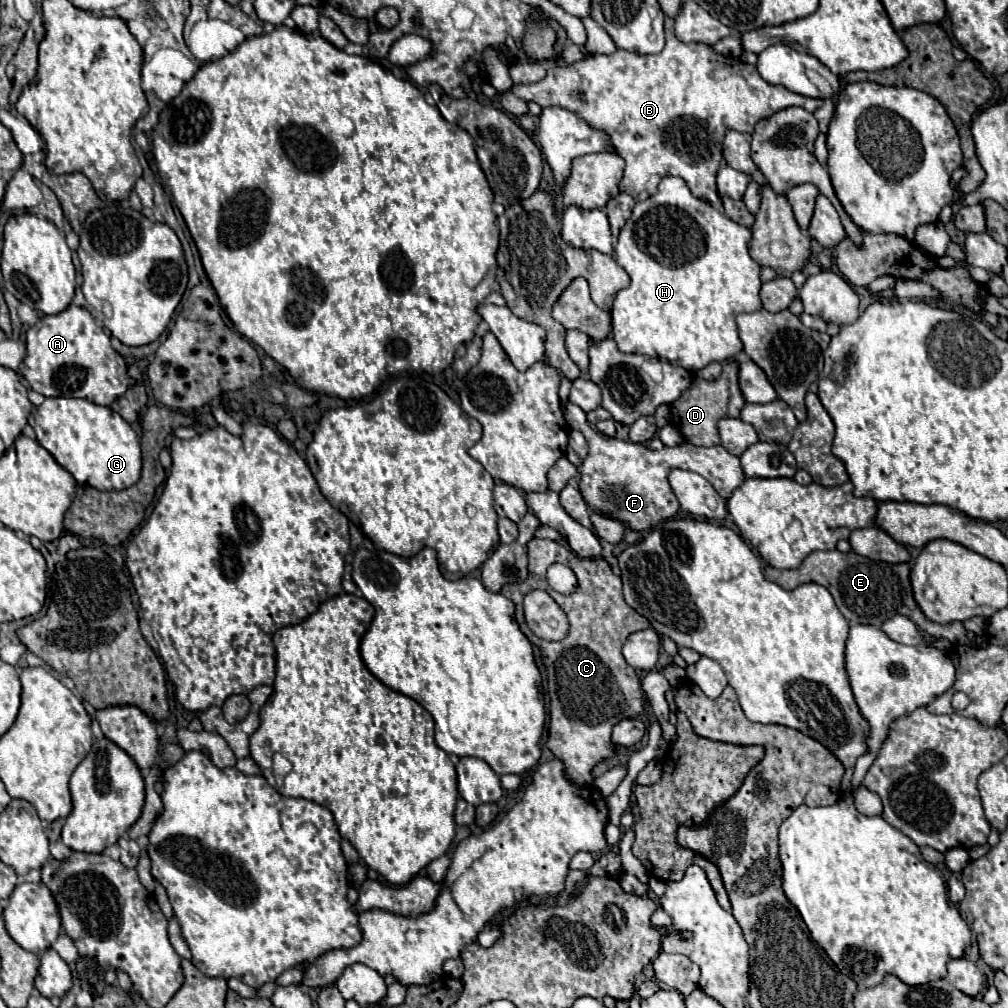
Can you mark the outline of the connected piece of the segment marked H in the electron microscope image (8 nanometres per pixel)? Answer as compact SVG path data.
M666 176L660 186L658 186L658 192L652 194L650 198L638 202L634 206L634 212L630 216L630 220L622 226L620 230L620 236L618 236L618 244L616 244L616 262L628 272L630 276L630 286L620 290L616 294L616 300L612 304L612 310L610 310L610 316L612 316L612 334L614 334L614 340L620 348L620 352L626 352L626 354L642 354L642 356L650 356L650 358L662 358L674 366L682 366L690 372L700 372L706 364L718 360L718 362L726 362L730 358L734 358L738 352L742 352L742 344L740 344L740 338L738 338L738 328L736 328L736 316L740 312L754 312L754 310L760 310L762 304L760 304L760 266L750 258L748 254L748 240L752 238L750 230L746 226L740 226L736 224L734 220L730 220L726 214L718 212L716 208L712 208L708 202L692 196L692 192L688 192L688 186L684 184L684 180L680 178L674 178L674 176Z

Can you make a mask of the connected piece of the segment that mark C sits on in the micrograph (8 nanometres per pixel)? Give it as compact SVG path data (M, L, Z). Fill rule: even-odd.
M534 538L528 544L530 558L530 576L524 584L506 584L504 596L510 598L516 606L516 622L524 636L538 646L542 664L546 668L548 696L550 696L550 726L546 748L564 764L566 778L576 786L592 784L592 768L604 760L614 756L612 744L612 728L624 720L642 714L644 710L644 692L640 688L640 680L632 666L626 664L624 656L620 656L620 646L626 636L648 628L648 620L632 610L622 596L622 580L612 574L608 562L604 558L584 558L574 556L570 548L560 542ZM554 562L566 564L578 576L578 590L570 596L562 596L548 588L546 568ZM532 590L548 592L556 604L564 610L570 620L570 632L566 638L558 642L544 642L536 638L524 622L522 600Z

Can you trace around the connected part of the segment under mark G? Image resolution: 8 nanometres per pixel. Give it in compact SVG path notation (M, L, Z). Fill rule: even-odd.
M46 398L34 414L34 432L38 442L56 458L56 462L66 468L78 484L90 484L98 490L124 490L138 482L142 470L140 456L140 440L132 426L114 410L106 406L98 406L90 400L82 398Z

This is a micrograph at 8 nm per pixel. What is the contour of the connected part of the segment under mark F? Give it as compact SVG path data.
M564 402L562 410L570 428L580 430L588 442L588 454L578 466L578 474L580 474L578 486L584 502L592 512L628 524L630 530L644 532L678 514L680 508L676 508L676 496L668 486L668 472L674 468L690 470L704 476L724 500L728 500L732 492L744 482L740 460L730 452L726 452L720 444L704 448L704 446L694 446L684 442L672 448L664 446L660 452L652 452L644 444L624 442L618 438L608 440L604 434L596 432L588 424L586 412L582 412L578 406L570 402Z

